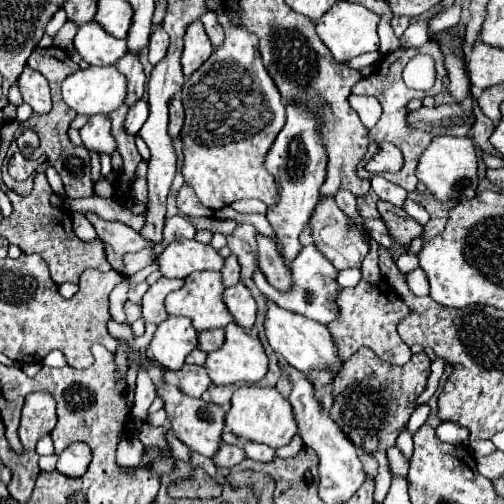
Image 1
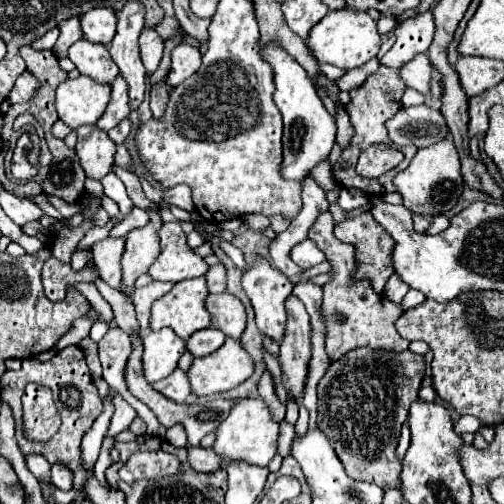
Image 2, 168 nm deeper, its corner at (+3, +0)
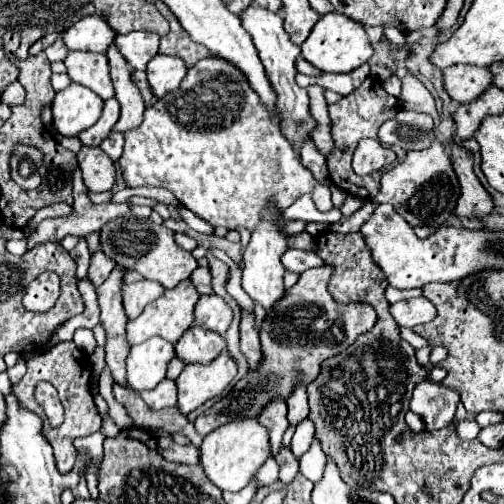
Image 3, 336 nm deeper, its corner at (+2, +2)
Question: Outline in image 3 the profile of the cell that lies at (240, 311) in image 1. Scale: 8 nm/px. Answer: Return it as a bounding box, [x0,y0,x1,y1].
[194,295,232,333]

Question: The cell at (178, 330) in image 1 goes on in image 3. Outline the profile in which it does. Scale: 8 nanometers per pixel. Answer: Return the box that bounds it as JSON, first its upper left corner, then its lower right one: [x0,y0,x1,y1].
[126,337,174,393]

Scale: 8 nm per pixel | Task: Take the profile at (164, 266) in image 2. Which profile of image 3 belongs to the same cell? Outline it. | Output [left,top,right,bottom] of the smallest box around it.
[100,213,198,289]

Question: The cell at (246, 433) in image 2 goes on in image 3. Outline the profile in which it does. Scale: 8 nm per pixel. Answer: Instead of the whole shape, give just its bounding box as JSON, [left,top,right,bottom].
[200,419,270,491]

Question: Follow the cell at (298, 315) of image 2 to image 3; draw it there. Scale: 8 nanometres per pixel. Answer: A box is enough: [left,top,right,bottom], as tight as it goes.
[288,387,308,425]

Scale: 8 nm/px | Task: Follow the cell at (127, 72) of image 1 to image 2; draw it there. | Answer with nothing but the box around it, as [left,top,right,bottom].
[97,75,131,131]

